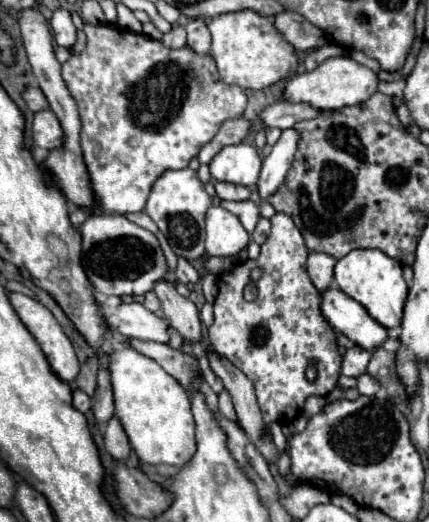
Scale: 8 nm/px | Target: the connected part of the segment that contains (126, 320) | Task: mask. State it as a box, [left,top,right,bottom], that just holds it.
[106,302,168,342]

